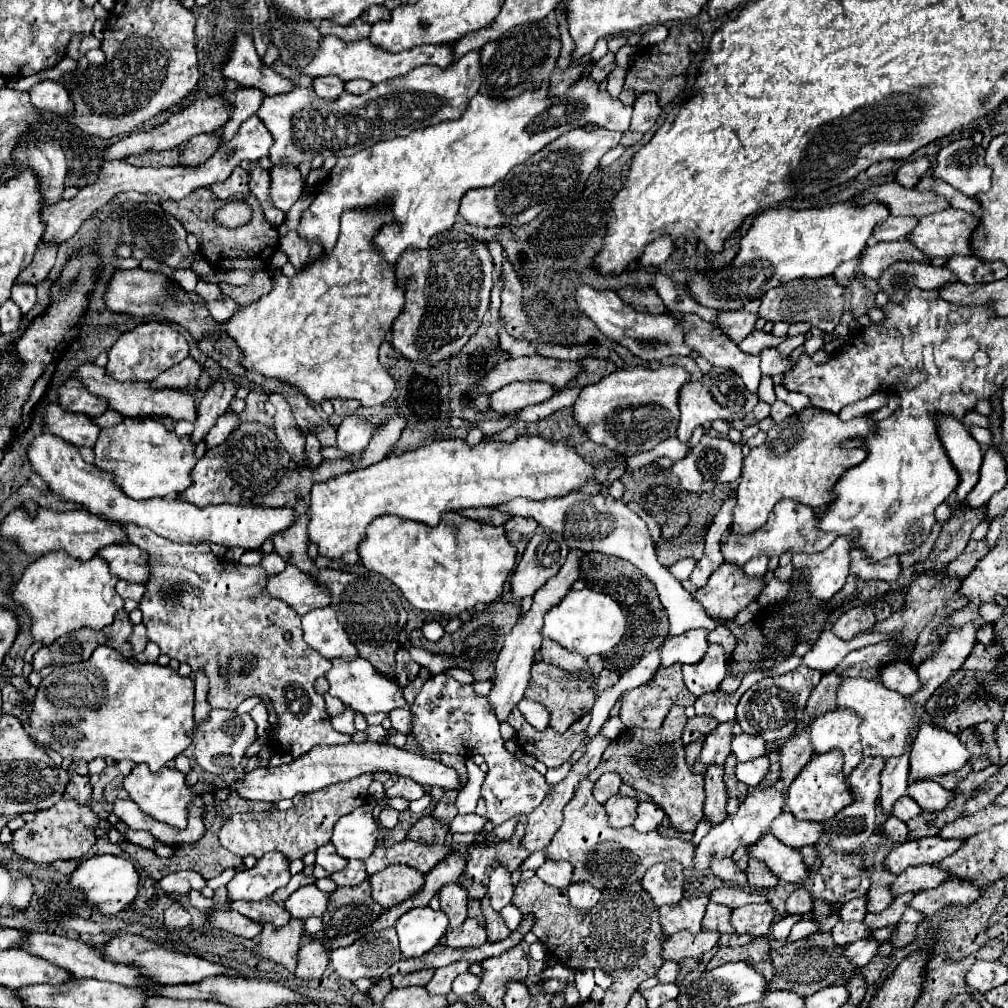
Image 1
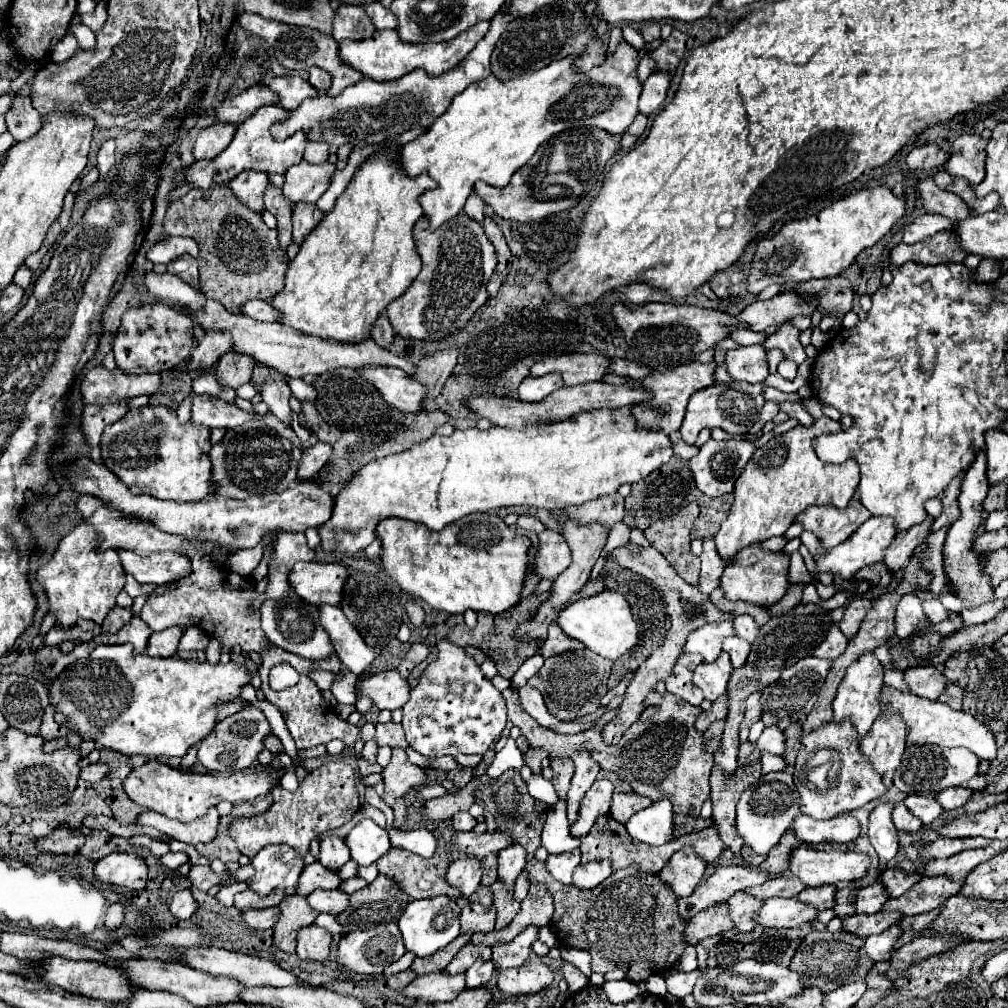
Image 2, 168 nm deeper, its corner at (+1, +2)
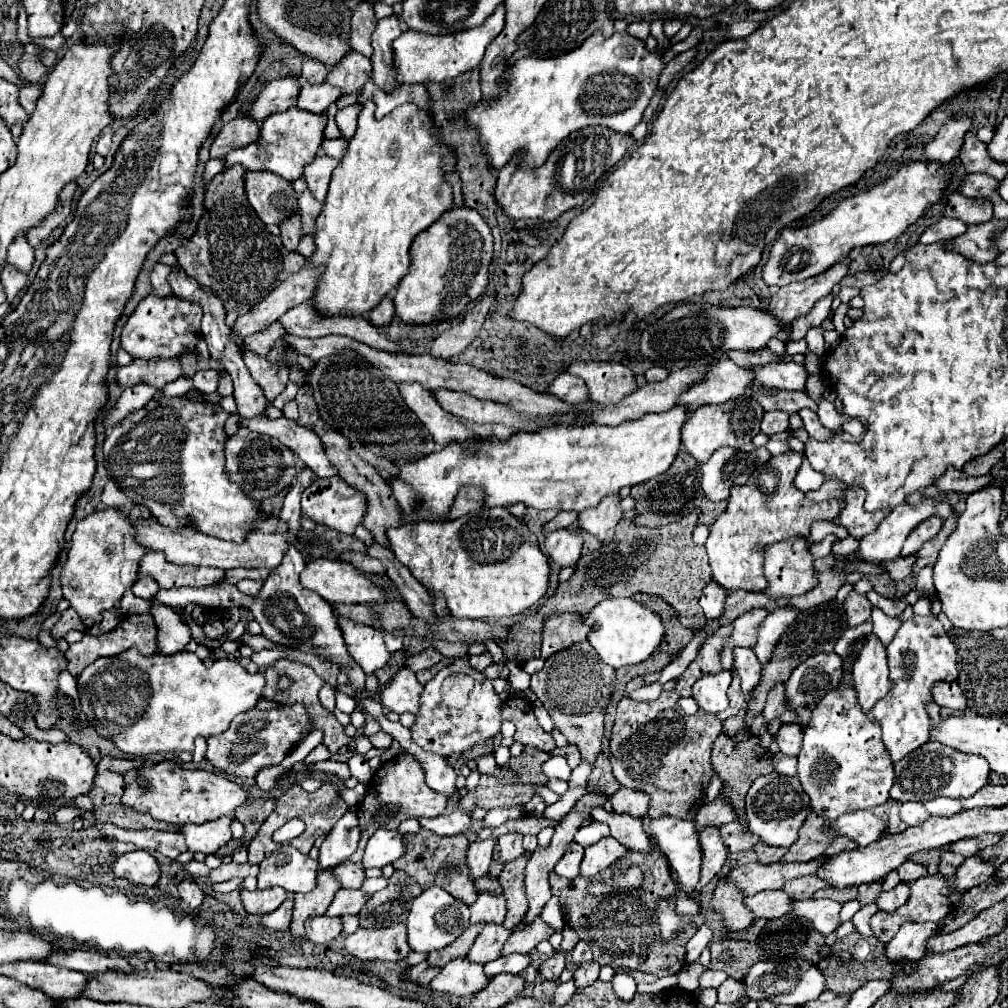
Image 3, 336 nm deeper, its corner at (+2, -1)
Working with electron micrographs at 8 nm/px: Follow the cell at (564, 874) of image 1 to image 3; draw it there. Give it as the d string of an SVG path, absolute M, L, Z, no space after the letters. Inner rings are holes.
M573 842L573 844L569 844L565 856L557 862L555 872L557 872L559 876L563 876L563 878L573 880L573 878L577 878L577 874L579 874L579 864L581 864L581 860L583 860L583 848Z

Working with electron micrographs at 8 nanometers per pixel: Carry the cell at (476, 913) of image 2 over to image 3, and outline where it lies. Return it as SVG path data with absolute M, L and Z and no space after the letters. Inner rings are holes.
M483 892L477 896L477 900L469 906L471 910L471 924L501 924L505 918L505 898L503 896L491 896L489 892Z

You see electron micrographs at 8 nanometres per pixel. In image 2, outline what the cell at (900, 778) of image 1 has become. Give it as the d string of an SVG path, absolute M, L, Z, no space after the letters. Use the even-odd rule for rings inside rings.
M880 803L872 813L868 821L868 837L872 847L876 849L880 857L880 867L878 867L878 881L888 867L888 863L896 857L898 853L898 831L892 823L892 805L890 803Z

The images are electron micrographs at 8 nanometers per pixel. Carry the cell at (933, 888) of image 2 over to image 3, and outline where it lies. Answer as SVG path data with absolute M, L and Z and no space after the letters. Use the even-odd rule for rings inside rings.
M971 856L957 868L955 876L951 878L951 884L959 890L969 890L973 886L983 884L987 880L987 876L993 872L995 872L995 868L991 864L987 864L979 856Z

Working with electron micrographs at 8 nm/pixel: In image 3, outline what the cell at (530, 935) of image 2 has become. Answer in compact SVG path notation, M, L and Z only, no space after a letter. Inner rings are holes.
M537 918L533 924L521 928L521 930L515 930L509 940L505 942L503 950L501 950L501 956L509 956L509 954L529 954L531 950L535 950L535 946L541 942L541 940L549 940L549 936L553 934L555 930L545 924L541 918Z

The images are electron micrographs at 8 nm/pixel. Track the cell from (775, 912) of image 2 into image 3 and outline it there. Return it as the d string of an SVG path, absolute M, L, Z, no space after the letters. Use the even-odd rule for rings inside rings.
M801 900L793 902L791 916L807 920L821 934L831 934L839 926L841 904L833 900Z

